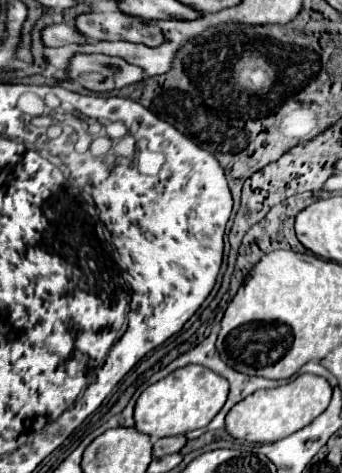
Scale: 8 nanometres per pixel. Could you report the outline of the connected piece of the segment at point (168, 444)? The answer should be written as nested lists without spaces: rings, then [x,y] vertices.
[[[163,437],[163,439],[155,441],[153,455],[155,457],[165,457],[165,455],[177,453],[185,447],[185,443],[187,443],[187,437]]]

